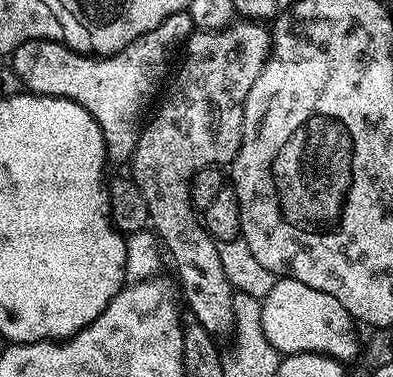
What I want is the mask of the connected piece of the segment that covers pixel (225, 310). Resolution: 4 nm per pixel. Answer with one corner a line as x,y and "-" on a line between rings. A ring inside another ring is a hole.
237,18
226,28
214,32
194,30
183,45
185,57
181,60
181,69
178,70
165,101
161,105
156,105
157,113
155,108
142,127
141,137
131,157
131,177
146,199
148,223
152,231
156,232
168,259
170,256
177,267
177,280
185,291
184,307
189,307
193,311
192,319
201,324
203,330
207,330
214,338
222,338
221,336
227,334
229,336
234,331
232,300
235,289
223,270
217,241
205,229
198,209
194,208
191,202
189,187
193,175
199,170
232,165
234,158
237,157
243,134
243,106
247,102
247,90
251,90
255,78
259,78
259,70
263,70
270,47
270,29
256,20

